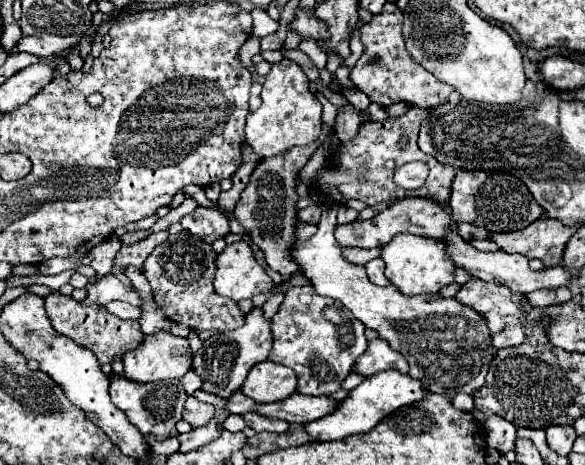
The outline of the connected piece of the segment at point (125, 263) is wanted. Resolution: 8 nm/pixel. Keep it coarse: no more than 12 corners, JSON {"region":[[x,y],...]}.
{"region":[[168,232],[122,246],[114,266],[126,272],[128,266],[144,270],[144,260],[166,242]]}

